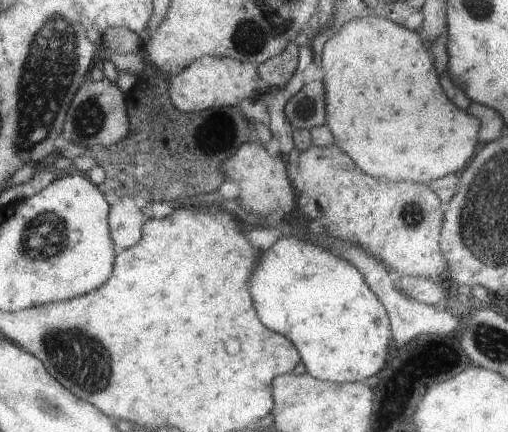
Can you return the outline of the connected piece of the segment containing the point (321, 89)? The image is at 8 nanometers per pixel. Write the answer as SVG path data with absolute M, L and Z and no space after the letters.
M324 82L306 84L285 105L285 112L295 131L311 131L326 125L326 94Z

